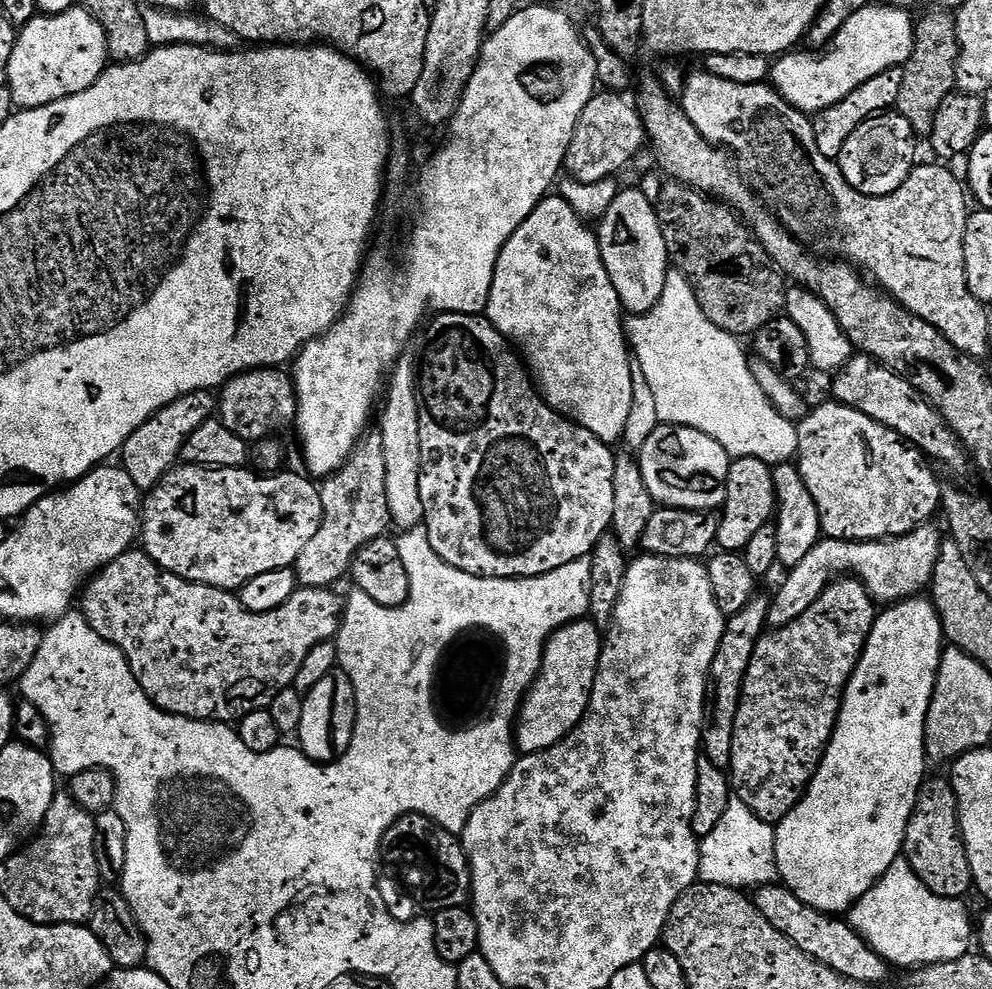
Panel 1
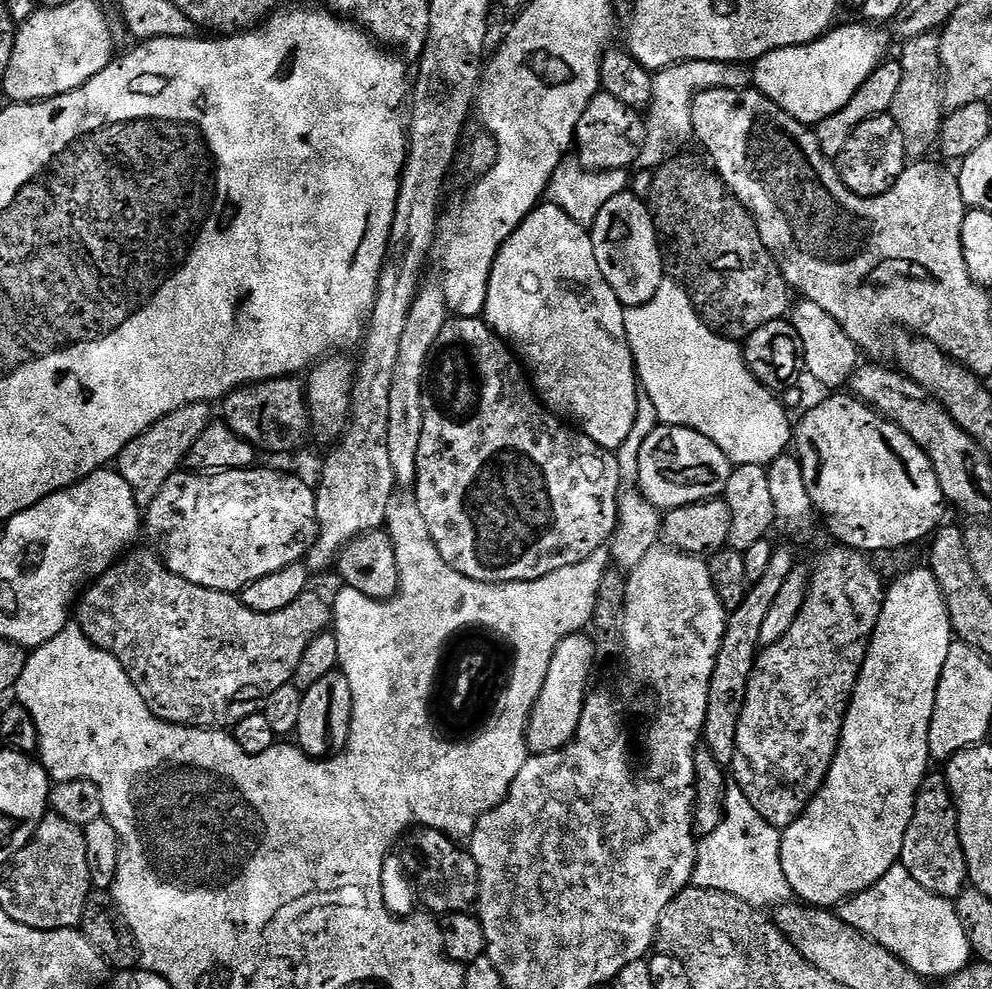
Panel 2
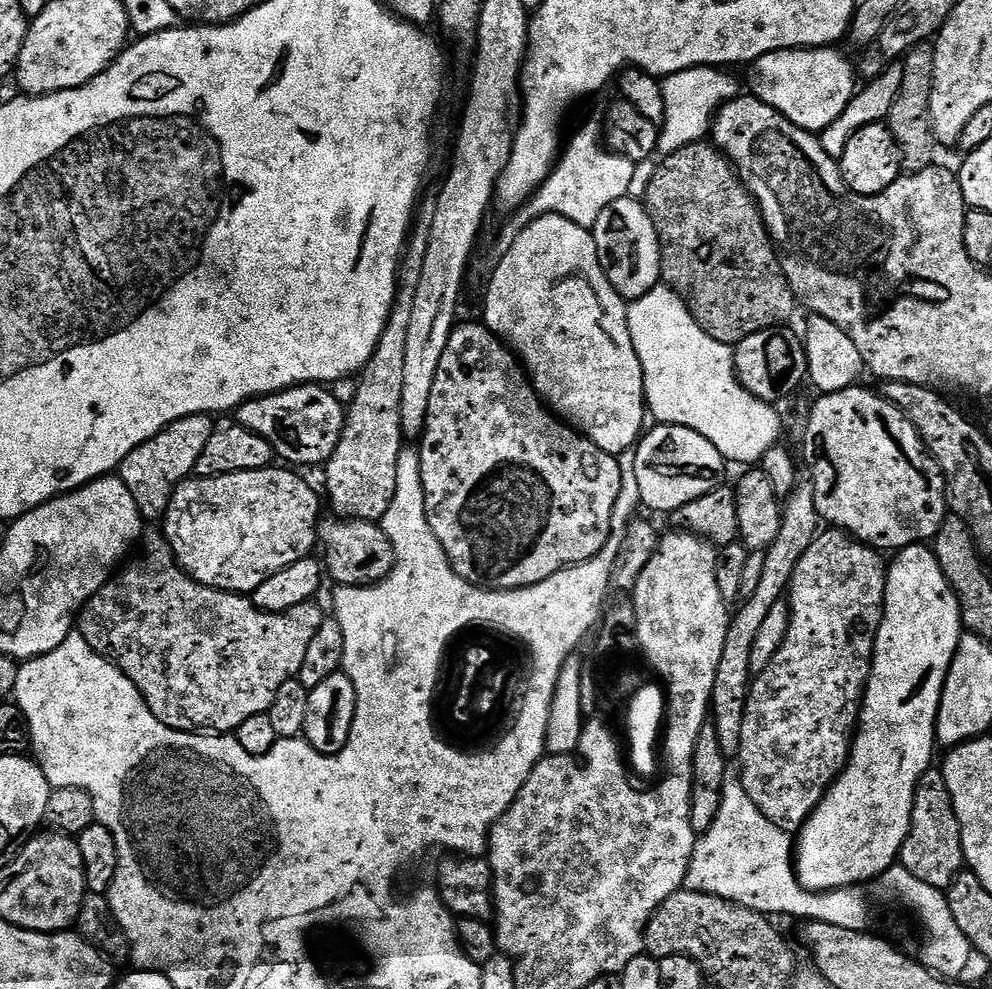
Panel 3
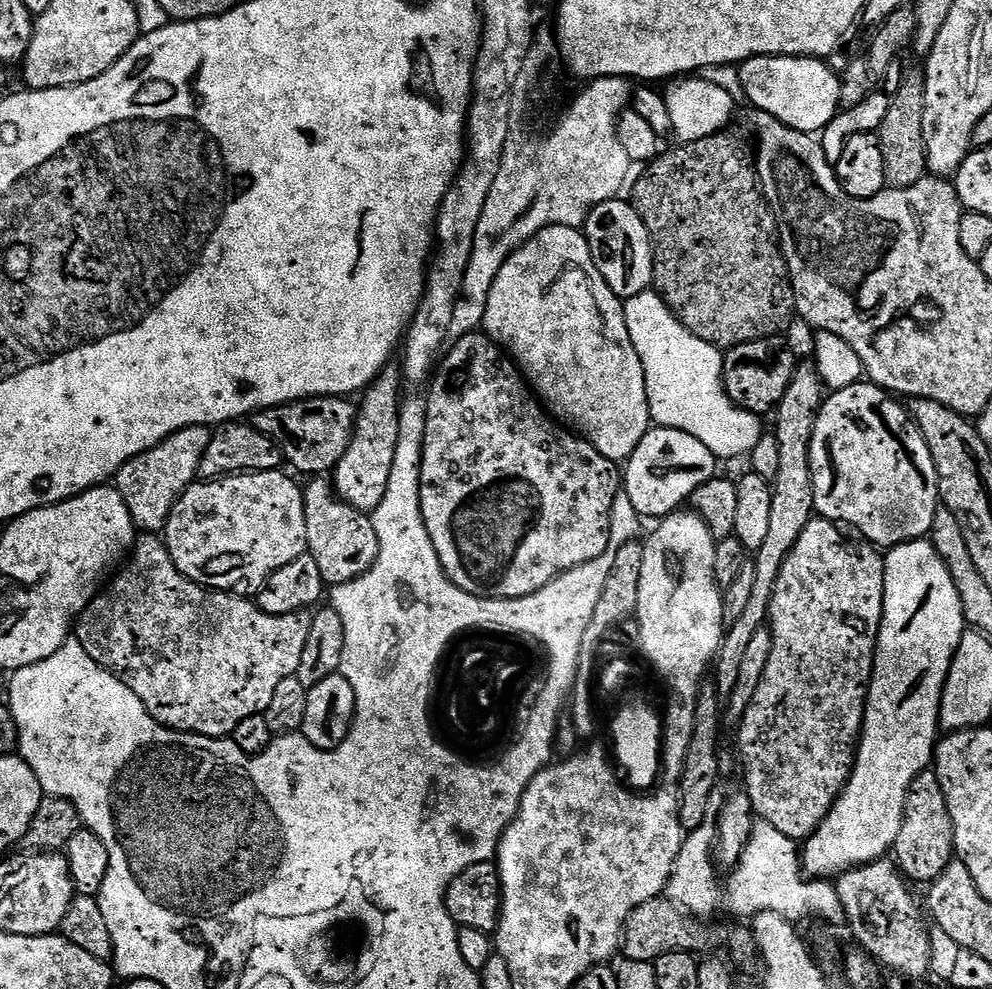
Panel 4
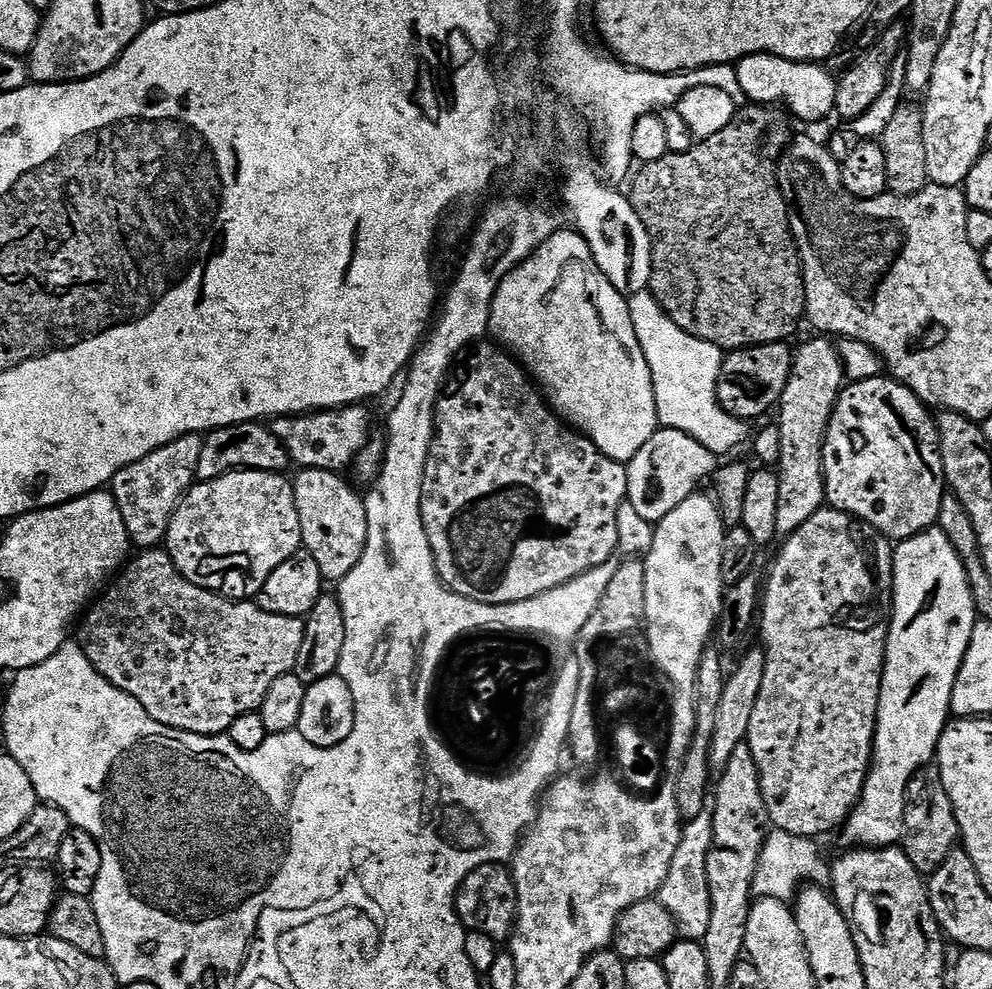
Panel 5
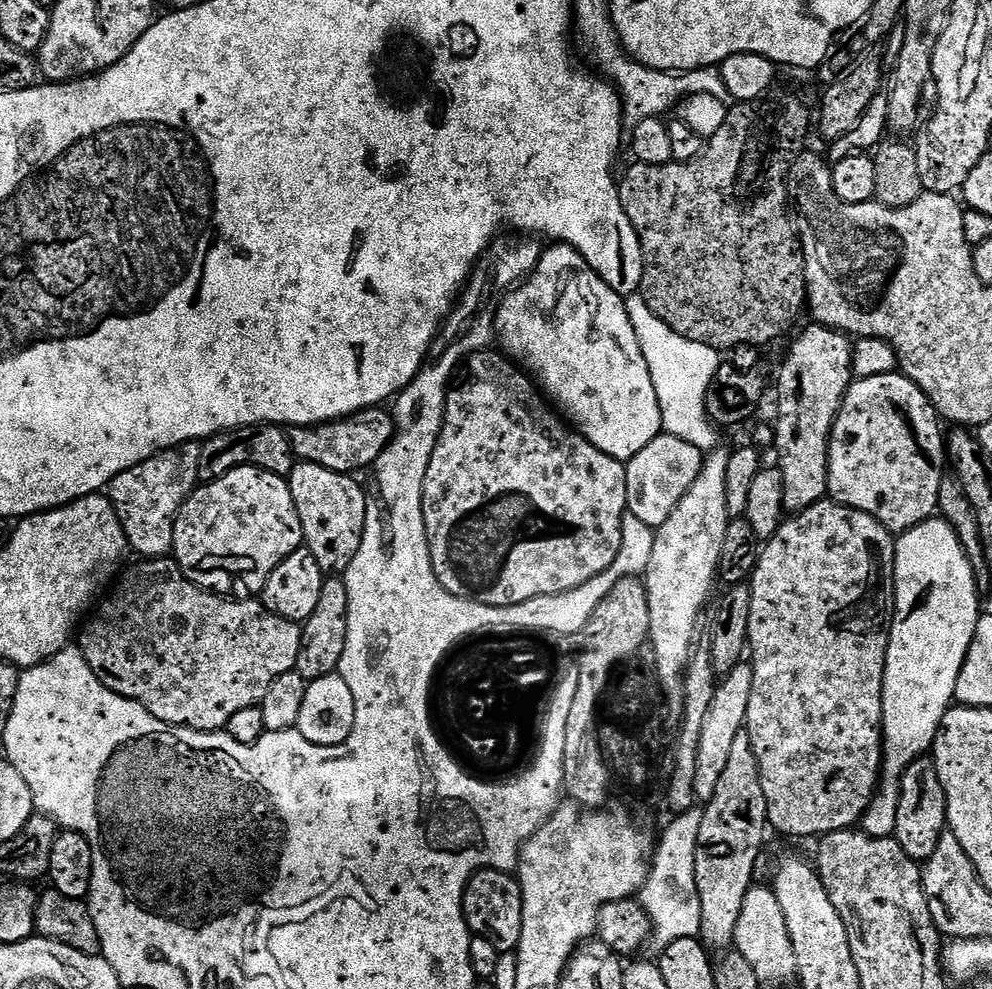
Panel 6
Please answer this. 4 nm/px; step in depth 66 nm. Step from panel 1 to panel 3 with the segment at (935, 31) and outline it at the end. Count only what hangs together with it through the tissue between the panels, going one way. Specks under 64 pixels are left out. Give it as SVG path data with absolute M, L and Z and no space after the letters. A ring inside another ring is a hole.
M931 43L917 44L909 48L903 57L902 86L898 90L898 98L894 98L894 106L888 111L886 121L892 137L900 148L900 163L905 173L921 172L933 167L938 151L936 136L932 133L930 118L930 94L934 86L934 48Z

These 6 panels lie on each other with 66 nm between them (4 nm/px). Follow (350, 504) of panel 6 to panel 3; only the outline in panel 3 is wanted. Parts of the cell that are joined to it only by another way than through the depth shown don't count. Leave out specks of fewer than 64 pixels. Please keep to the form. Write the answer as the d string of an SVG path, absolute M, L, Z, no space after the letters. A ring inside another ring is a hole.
M321 519L318 524L318 540L322 548L324 544L322 560L327 575L331 579L333 576L340 586L363 586L383 580L394 563L392 543L386 538L383 527L371 520L331 519Z

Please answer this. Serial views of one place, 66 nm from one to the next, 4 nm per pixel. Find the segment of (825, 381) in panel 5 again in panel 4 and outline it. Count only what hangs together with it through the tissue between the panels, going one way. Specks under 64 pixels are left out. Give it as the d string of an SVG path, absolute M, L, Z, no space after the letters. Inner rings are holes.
M797 367L794 378L780 399L775 409L776 428L774 435L778 438L778 446L782 450L782 463L774 473L774 487L770 504L770 527L762 546L754 553L756 574L754 590L746 610L738 618L738 622L727 625L724 640L720 644L720 652L714 661L714 683L721 697L732 695L734 686L738 686L738 676L742 671L742 658L750 647L754 634L769 623L768 611L774 594L774 586L778 582L778 574L786 562L786 558L794 550L798 538L814 519L814 486L812 485L812 471L810 470L810 442L814 434L814 422L820 413L820 405L826 399L824 382L815 367Z

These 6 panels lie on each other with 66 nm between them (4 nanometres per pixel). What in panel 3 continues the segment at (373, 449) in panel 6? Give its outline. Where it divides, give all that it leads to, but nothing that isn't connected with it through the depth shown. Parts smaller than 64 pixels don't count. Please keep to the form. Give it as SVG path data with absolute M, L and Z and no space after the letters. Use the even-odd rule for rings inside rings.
M296 384L274 394L250 398L235 409L234 418L246 430L266 438L273 453L285 465L297 469L312 468L315 464L327 465L340 441L344 429L345 401L339 400L325 385Z

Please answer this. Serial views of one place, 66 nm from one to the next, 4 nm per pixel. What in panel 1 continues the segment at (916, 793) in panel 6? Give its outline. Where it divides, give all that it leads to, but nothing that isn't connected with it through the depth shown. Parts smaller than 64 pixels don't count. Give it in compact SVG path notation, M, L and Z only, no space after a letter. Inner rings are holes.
M929 775L921 782L912 817L906 826L902 856L910 862L914 874L922 878L924 885L942 898L959 900L967 897L968 891L973 891L970 858L960 833L958 798L952 789L951 779Z

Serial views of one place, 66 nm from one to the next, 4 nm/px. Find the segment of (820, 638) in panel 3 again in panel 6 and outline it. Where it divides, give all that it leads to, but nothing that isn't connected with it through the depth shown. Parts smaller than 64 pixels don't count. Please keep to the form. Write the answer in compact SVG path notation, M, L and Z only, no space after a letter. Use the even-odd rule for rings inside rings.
M831 498L819 500L814 506L795 513L785 519L780 528L761 547L756 560L756 568L750 577L750 624L748 626L748 646L750 663L754 670L754 690L750 690L750 710L746 731L750 746L754 746L754 758L758 758L758 774L762 782L762 794L766 794L768 822L784 836L813 836L819 838L830 832L843 832L859 825L864 812L870 806L878 791L882 765L884 762L884 715L882 714L882 690L884 689L884 667L888 653L888 630L890 616L886 611L876 608L872 620L876 628L840 628L840 616L844 616L855 604L864 600L864 595L876 580L876 571L891 573L896 545L893 533L888 531L870 514L862 510L847 508Z

